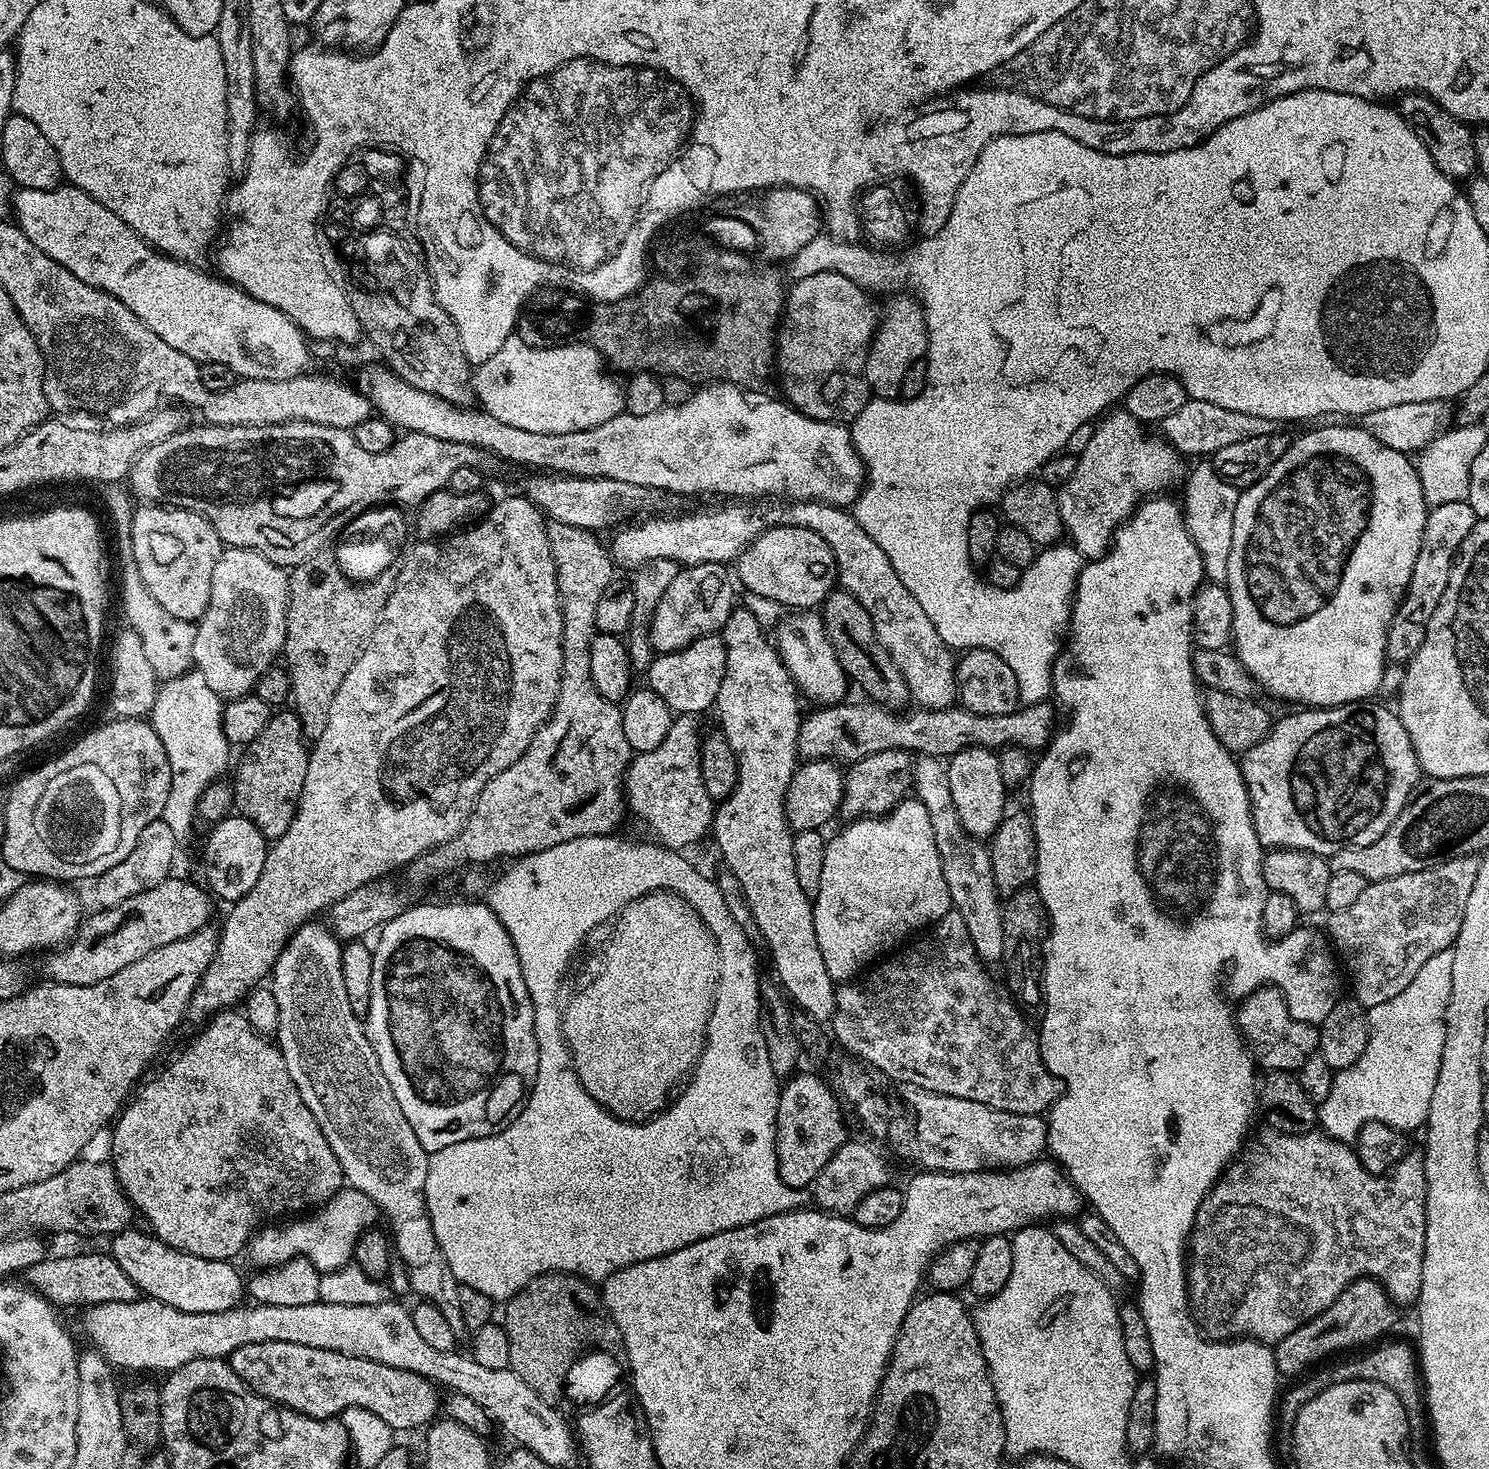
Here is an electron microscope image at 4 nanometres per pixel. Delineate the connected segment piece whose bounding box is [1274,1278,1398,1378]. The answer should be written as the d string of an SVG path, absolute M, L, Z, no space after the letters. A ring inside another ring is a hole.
M1355 1280L1350 1286L1346 1286L1346 1290L1342 1290L1342 1294L1338 1294L1338 1298L1334 1298L1325 1312L1300 1324L1298 1330L1286 1334L1286 1338L1274 1345L1277 1373L1281 1377L1296 1378L1337 1354L1347 1353L1352 1350L1347 1348L1352 1348L1355 1344L1368 1346L1387 1337L1384 1335L1396 1324L1396 1312L1397 1305L1392 1303L1387 1290L1377 1280Z

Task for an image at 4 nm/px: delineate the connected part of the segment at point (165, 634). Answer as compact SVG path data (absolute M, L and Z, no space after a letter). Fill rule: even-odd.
M125 481L108 483L101 487L100 492L104 496L106 508L112 519L116 520L116 542L118 544L118 560L120 566L120 596L122 608L129 622L127 624L142 638L142 646L150 666L158 678L169 678L180 676L191 669L194 639L197 637L196 624L190 620L174 617L154 594L146 587L142 580L141 570L134 561L134 550L132 544L133 514L135 507L132 501L131 489Z

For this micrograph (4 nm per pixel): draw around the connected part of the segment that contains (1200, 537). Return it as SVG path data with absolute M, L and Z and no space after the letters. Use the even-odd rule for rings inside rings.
M1198 462L1191 465L1183 488L1184 528L1194 546L1198 546L1198 554L1202 554L1205 577L1213 584L1224 584L1228 578L1230 542L1234 542L1234 510L1238 506L1241 489L1230 486L1230 482L1223 480L1213 468L1201 468Z

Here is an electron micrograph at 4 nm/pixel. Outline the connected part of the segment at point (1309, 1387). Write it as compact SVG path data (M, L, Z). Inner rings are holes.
M1400 1340L1394 1341L1393 1344L1384 1343L1388 1342L1380 1342L1367 1350L1361 1351L1364 1352L1361 1356L1349 1355L1347 1358L1325 1363L1323 1366L1301 1375L1295 1382L1289 1383L1292 1385L1285 1392L1283 1389L1282 1395L1278 1400L1279 1427L1281 1424L1284 1430L1291 1429L1293 1422L1296 1421L1298 1410L1302 1410L1302 1406L1306 1406L1306 1402L1310 1402L1310 1398L1317 1396L1322 1389L1338 1382L1365 1380L1366 1382L1382 1382L1382 1386L1386 1386L1386 1390L1394 1390L1394 1394L1398 1394L1398 1402L1402 1402L1402 1406L1406 1410L1408 1431L1413 1437L1420 1436L1423 1432L1426 1432L1430 1420L1426 1415L1426 1400L1422 1395L1422 1380L1418 1375L1417 1353L1414 1351L1413 1345L1411 1348L1410 1345L1403 1344Z

